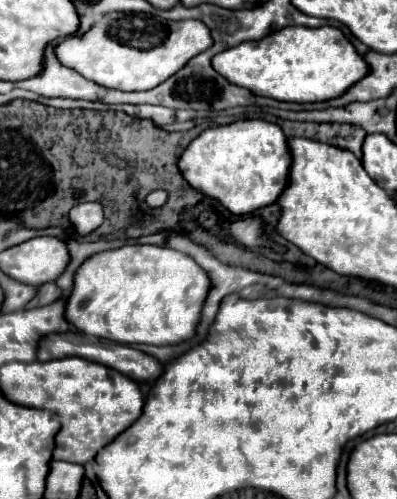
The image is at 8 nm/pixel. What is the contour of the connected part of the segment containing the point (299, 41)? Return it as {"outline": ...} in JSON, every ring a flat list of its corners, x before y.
{"outline":[[291,26,259,42,237,44,217,54,213,58,213,68,231,84,243,86,251,90,255,96,269,96,281,102,325,102,327,98,337,98,339,94,343,94,343,90,347,90,347,86,353,86,353,82,359,82,359,78,367,74,367,62,363,62,363,58,345,38,345,34,333,26,323,26,323,28]]}

